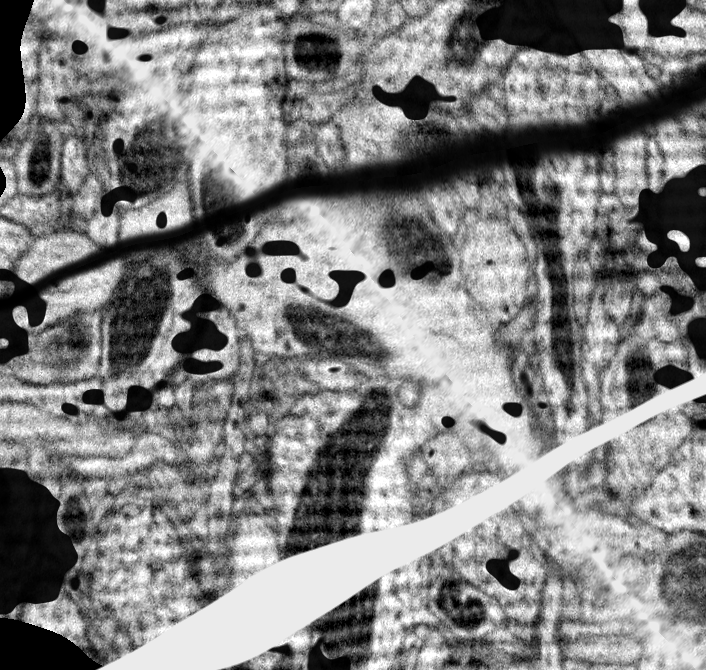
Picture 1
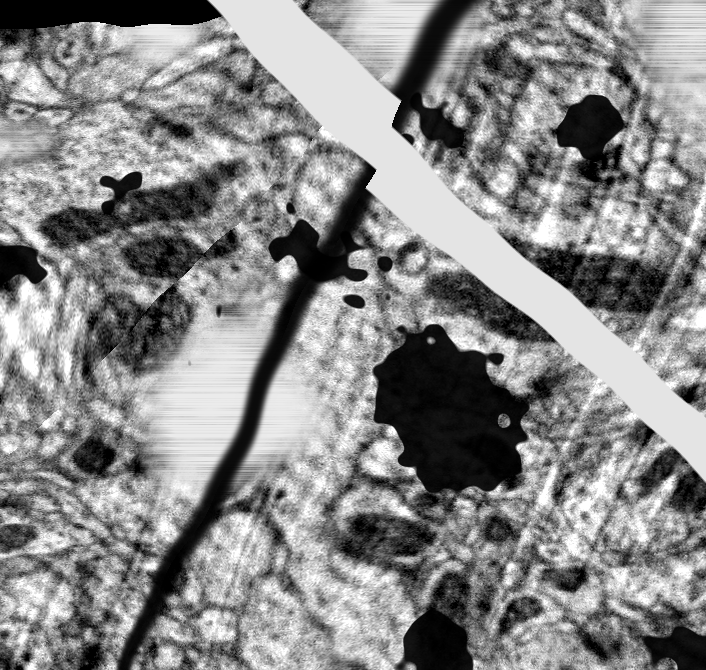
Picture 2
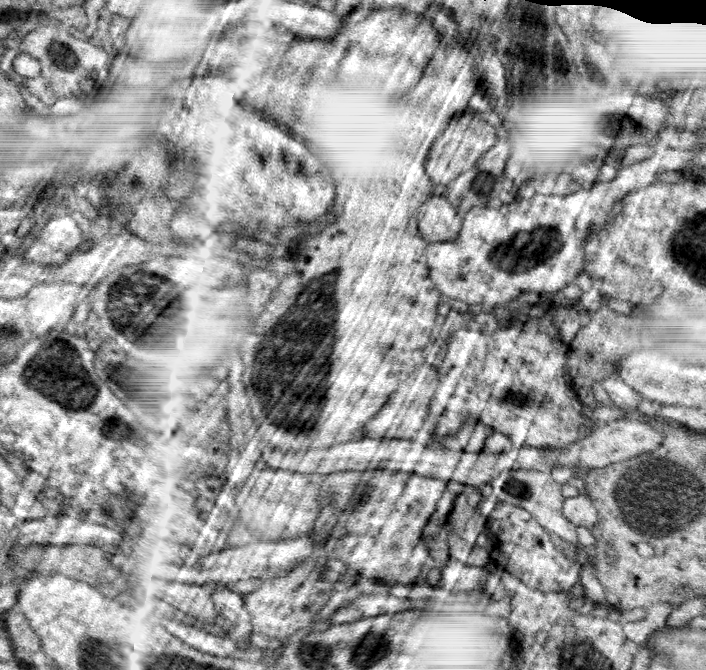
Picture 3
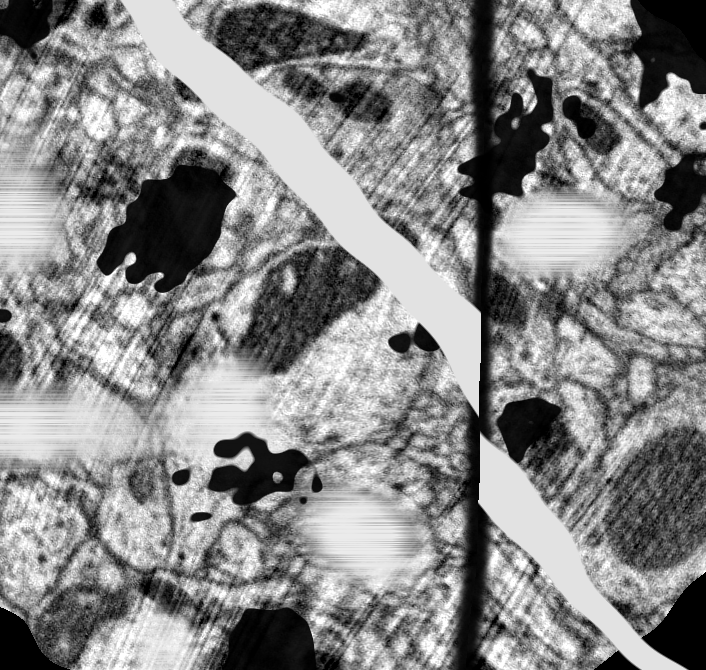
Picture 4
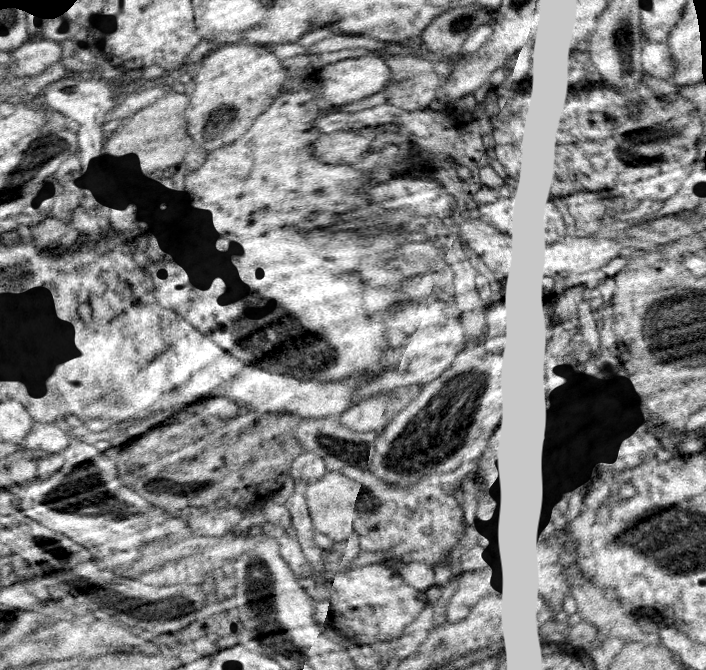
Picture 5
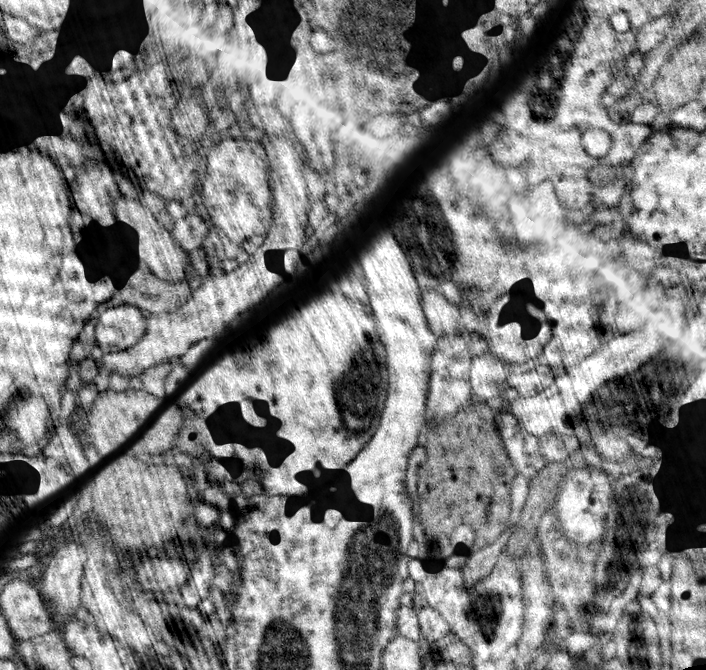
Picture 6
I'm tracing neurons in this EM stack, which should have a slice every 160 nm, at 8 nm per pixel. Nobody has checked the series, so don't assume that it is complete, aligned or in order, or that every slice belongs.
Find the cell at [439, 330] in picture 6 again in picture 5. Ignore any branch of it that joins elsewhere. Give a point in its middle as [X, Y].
[374, 412]

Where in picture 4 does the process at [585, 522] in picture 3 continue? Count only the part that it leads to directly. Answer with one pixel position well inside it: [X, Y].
[641, 378]

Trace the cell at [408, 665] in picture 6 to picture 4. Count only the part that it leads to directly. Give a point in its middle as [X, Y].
[98, 121]

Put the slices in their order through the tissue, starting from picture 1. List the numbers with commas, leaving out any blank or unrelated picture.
1, 2, 3, 4, 5, 6

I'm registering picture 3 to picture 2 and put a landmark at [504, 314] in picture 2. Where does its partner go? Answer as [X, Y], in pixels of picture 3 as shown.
[514, 389]

